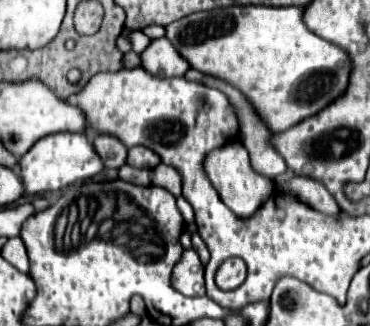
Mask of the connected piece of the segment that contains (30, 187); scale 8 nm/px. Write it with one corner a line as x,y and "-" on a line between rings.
52,133
34,143
34,147
20,157
20,175
26,183
26,195
60,191
78,179
88,179
104,169
100,155
86,137
86,133

